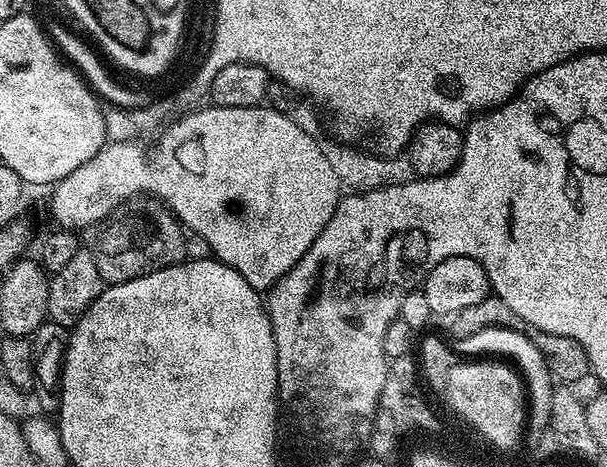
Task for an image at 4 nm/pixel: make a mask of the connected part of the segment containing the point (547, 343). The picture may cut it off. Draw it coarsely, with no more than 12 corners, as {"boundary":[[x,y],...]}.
{"boundary":[[495,296],[438,314],[454,343],[482,328],[509,326],[543,352],[558,383],[590,377],[587,352],[571,336],[543,332]]}

